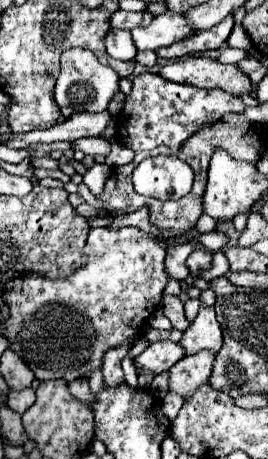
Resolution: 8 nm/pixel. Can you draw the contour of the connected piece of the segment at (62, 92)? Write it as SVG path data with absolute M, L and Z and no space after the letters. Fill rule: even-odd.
M69 48L67 52L63 52L61 56L61 72L57 78L57 86L55 86L55 100L59 104L59 108L73 108L75 112L103 112L107 110L111 98L119 92L119 74L109 68L103 66L99 62L99 58L95 56L95 52L87 50L87 48Z

